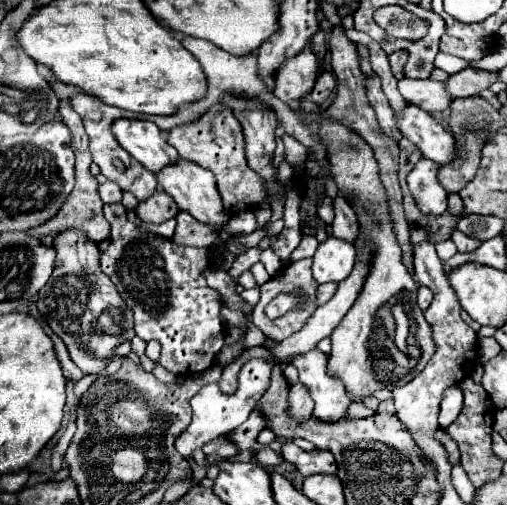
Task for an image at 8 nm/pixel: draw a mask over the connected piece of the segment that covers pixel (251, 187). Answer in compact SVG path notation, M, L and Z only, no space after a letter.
M222 104L212 106L206 110L196 122L180 124L168 130L168 142L178 150L178 154L190 162L200 164L202 168L210 170L216 176L218 192L224 204L224 212L228 216L234 216L242 210L252 210L258 204L264 202L266 196L266 182L260 178L258 172L254 172L244 156L244 134L238 118L232 110L220 110Z

